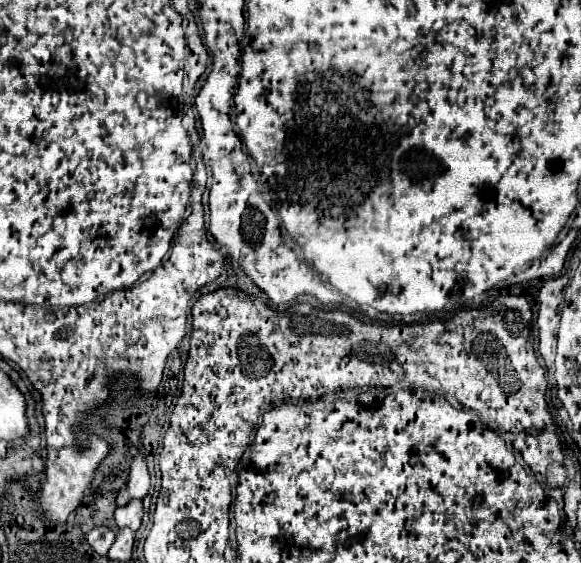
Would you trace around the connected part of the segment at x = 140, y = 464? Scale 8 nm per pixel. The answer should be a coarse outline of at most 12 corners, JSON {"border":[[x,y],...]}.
{"border":[[145,455],[131,461],[127,483],[117,495],[117,505],[143,499],[149,491]]}

